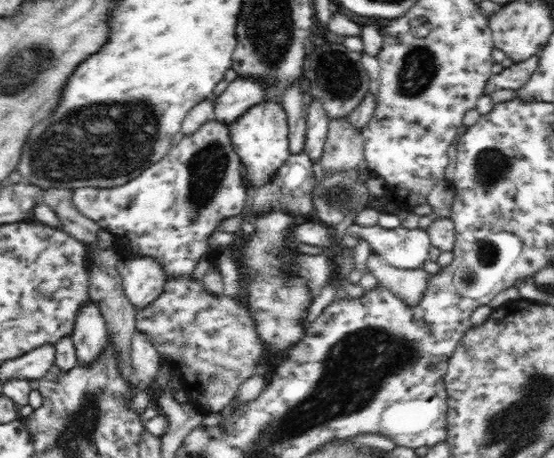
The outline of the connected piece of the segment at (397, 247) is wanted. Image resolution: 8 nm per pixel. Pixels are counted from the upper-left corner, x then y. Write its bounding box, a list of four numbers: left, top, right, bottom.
[346,223,430,269]

